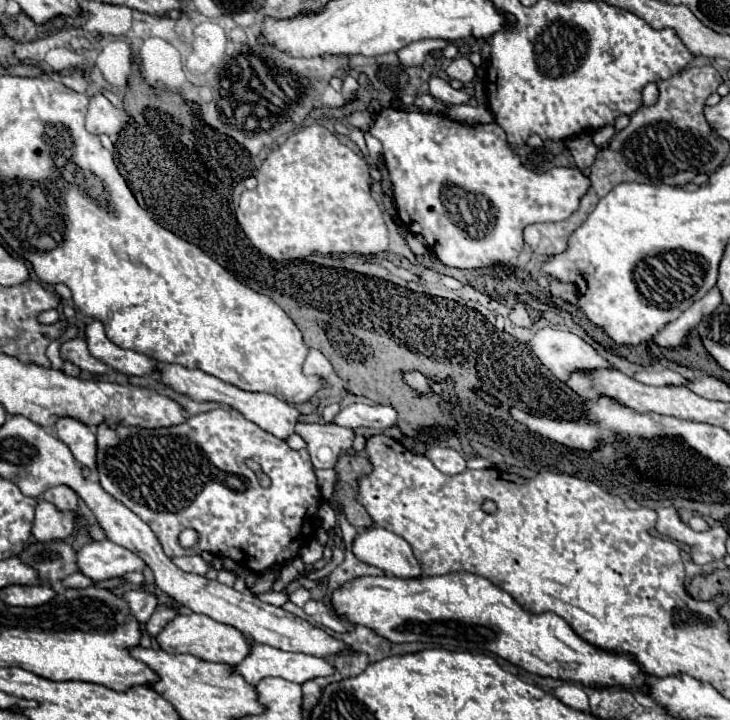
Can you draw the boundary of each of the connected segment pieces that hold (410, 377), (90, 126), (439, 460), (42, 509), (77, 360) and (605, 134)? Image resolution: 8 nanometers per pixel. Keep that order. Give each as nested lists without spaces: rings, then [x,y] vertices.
[[[413,371],[413,373],[405,373],[405,381],[407,381],[407,385],[411,385],[411,387],[413,387],[415,391],[419,391],[419,393],[425,393],[425,395],[431,393],[431,389],[429,389],[425,377],[423,377],[421,373],[417,373],[417,371]]]
[[[95,95],[89,99],[87,111],[87,131],[93,135],[117,135],[121,127],[127,123],[127,115],[123,109],[113,107],[109,99],[103,95]]]
[[[429,447],[425,451],[425,457],[429,457],[433,461],[433,465],[447,473],[447,475],[457,475],[461,471],[467,469],[465,459],[455,451],[455,449],[447,449],[447,447]]]
[[[41,499],[35,509],[35,523],[31,533],[41,543],[69,539],[75,533],[75,517],[57,511],[51,503]]]
[[[75,337],[71,341],[65,341],[61,345],[61,357],[65,361],[71,361],[75,363],[79,369],[83,371],[89,371],[89,373],[97,373],[97,375],[103,375],[109,371],[109,367],[105,363],[101,363],[99,359],[95,359],[89,349],[87,349],[87,343],[83,337]]]
[[[606,126],[598,129],[598,131],[594,132],[592,135],[593,142],[599,149],[603,148],[605,144],[609,142],[614,133],[615,129],[613,126]]]

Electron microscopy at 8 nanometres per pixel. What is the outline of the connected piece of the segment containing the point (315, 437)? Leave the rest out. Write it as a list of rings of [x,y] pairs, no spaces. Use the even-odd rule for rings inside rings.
[[[297,423],[295,433],[307,441],[307,449],[315,469],[335,467],[337,459],[353,447],[353,439],[355,439],[353,429],[339,425]]]

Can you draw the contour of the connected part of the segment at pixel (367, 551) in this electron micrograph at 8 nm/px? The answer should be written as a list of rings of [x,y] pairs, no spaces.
[[[371,527],[355,537],[353,553],[357,559],[383,569],[387,575],[401,579],[417,579],[423,575],[421,561],[415,557],[411,545],[381,527]]]

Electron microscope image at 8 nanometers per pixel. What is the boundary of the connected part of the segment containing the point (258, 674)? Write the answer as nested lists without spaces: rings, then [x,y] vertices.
[[[255,643],[251,647],[251,653],[235,667],[235,671],[243,675],[251,685],[257,685],[265,677],[281,677],[285,681],[303,685],[311,679],[333,675],[335,667],[333,663],[329,663],[329,659],[305,653],[277,651],[275,647]]]

